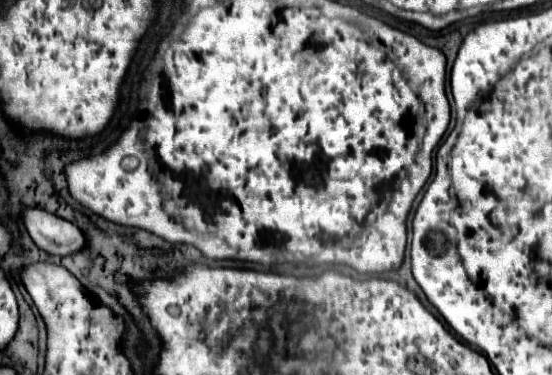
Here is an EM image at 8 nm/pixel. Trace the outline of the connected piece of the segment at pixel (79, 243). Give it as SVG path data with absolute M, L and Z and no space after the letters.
M33 208L23 214L23 220L33 242L47 254L69 256L87 246L85 234L75 224L55 214Z

